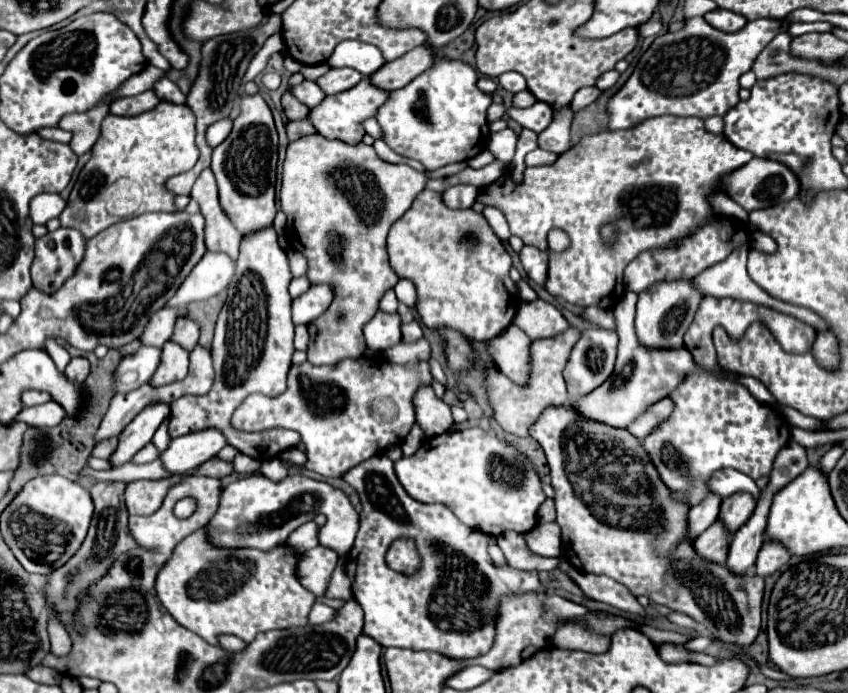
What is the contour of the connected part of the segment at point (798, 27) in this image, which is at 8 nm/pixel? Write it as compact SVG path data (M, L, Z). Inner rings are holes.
M790 23L788 27L788 33L792 37L798 37L798 35L804 35L804 33L822 33L822 31L830 31L832 25L830 23Z

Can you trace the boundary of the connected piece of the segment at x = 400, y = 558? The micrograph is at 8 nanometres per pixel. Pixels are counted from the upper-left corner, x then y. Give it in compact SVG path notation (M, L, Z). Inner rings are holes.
M398 539L390 545L386 553L386 563L390 569L404 573L404 575L414 575L420 569L420 555L412 539Z

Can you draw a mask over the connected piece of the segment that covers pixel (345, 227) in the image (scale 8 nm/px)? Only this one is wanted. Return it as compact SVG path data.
M318 133L288 145L280 189L280 207L288 217L286 237L292 249L306 257L310 283L328 283L336 291L334 305L308 325L308 361L312 365L362 357L366 349L363 327L378 311L380 297L400 279L388 263L388 229L408 211L414 197L426 187L426 179L448 177L464 167L462 161L434 173L420 173L408 165L382 161L370 145L346 145Z

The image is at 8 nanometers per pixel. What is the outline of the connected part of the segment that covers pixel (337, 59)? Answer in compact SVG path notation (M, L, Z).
M342 41L332 57L326 61L330 67L352 67L356 71L360 71L362 75L372 75L376 73L386 59L382 57L380 49L370 45L370 43L362 43L362 41Z

